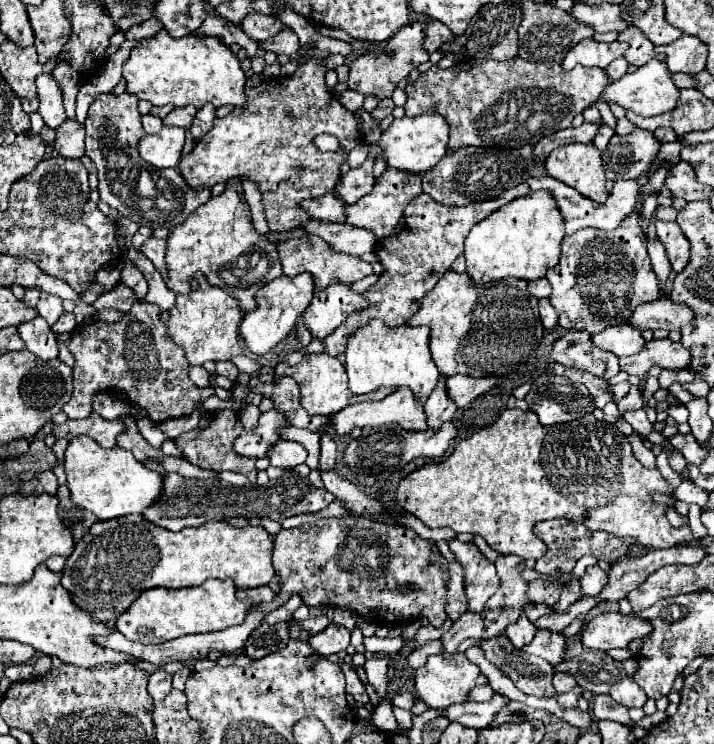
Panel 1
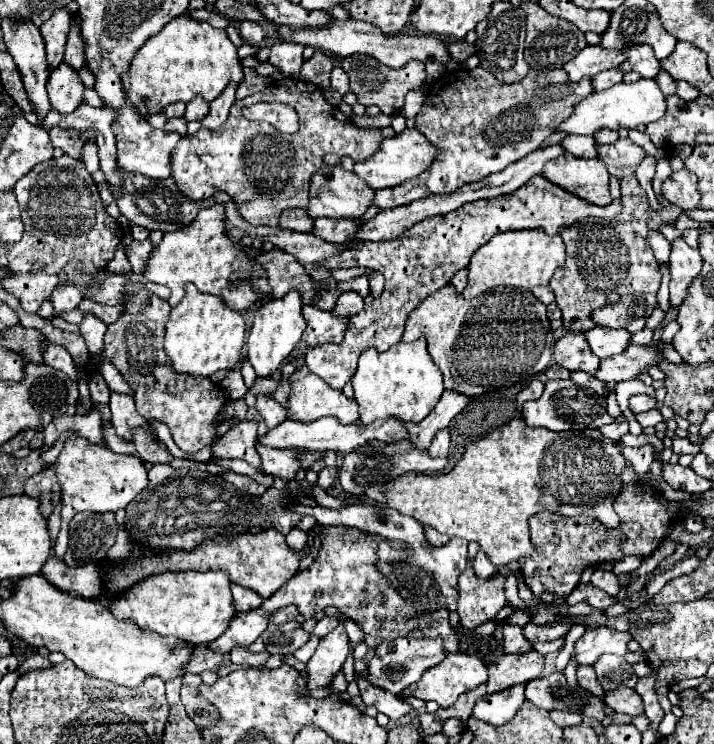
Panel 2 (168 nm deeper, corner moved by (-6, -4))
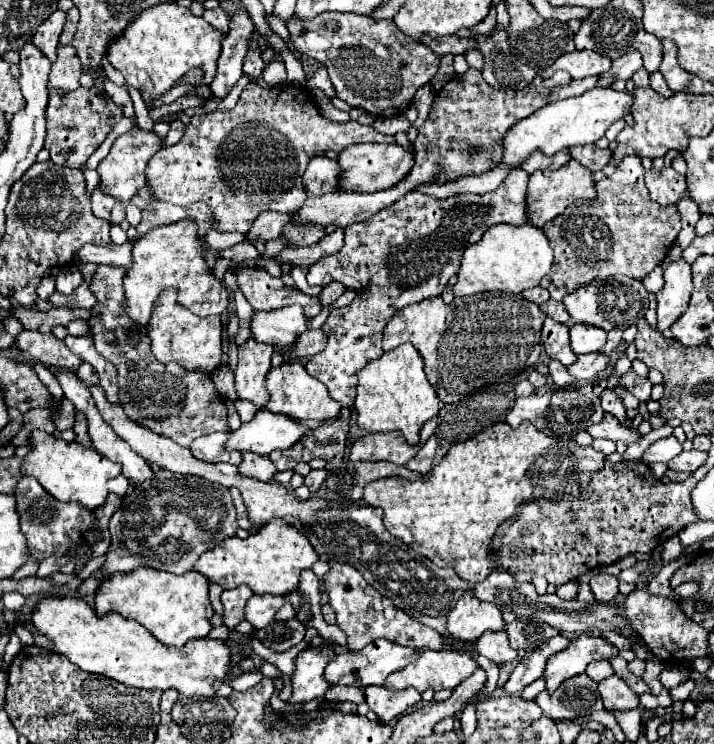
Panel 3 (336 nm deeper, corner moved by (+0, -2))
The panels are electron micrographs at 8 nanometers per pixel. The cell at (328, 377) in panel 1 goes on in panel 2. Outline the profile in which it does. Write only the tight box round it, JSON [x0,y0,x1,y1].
[288,366,360,424]

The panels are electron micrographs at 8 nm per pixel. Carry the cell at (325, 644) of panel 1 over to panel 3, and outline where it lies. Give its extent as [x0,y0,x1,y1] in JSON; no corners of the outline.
[290,646,334,704]

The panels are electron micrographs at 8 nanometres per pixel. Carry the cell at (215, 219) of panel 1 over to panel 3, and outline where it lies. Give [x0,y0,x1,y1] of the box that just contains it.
[124,220,230,326]

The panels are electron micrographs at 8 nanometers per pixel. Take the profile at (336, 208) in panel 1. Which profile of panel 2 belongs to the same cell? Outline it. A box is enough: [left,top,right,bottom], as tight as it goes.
[280,208,314,232]

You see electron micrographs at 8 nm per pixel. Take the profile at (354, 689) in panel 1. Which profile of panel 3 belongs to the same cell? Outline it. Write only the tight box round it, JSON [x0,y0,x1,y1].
[364,686,422,722]

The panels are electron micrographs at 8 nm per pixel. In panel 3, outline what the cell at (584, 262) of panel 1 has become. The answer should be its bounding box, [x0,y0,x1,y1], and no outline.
[540,156,680,300]

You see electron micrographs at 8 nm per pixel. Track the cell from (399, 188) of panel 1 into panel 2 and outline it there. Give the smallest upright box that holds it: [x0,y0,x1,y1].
[314,218,364,242]

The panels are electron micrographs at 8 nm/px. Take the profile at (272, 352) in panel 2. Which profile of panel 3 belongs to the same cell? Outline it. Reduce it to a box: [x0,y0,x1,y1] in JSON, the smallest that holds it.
[236,338,272,408]

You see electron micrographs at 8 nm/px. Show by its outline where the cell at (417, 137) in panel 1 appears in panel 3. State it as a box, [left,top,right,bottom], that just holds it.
[338,144,414,192]

